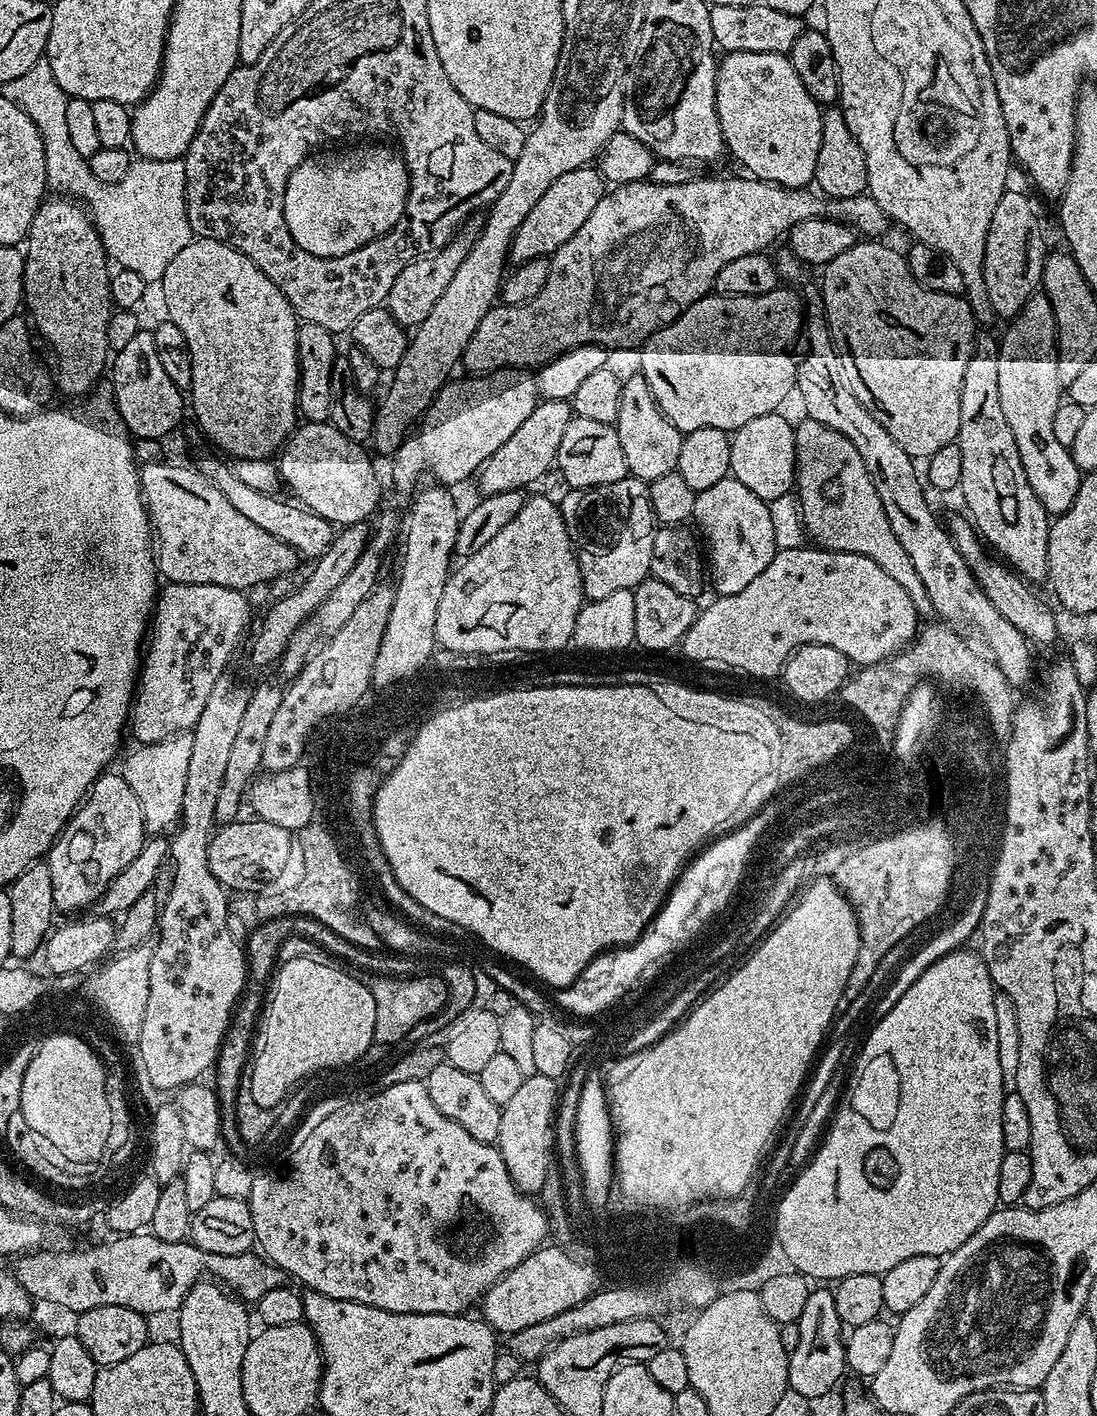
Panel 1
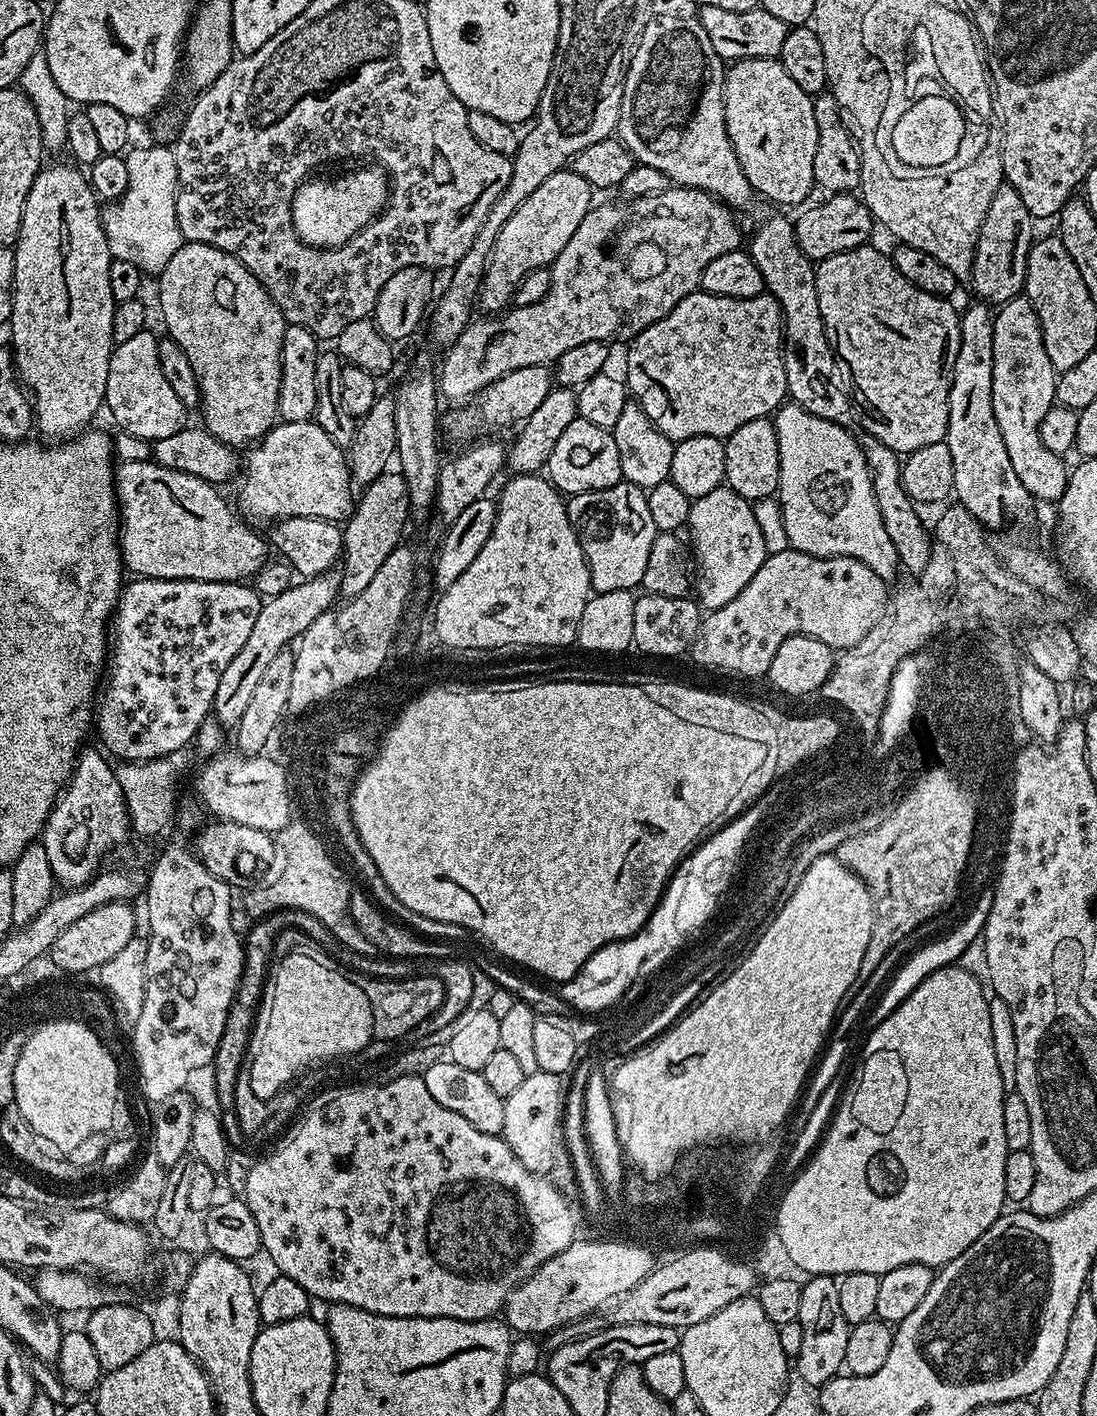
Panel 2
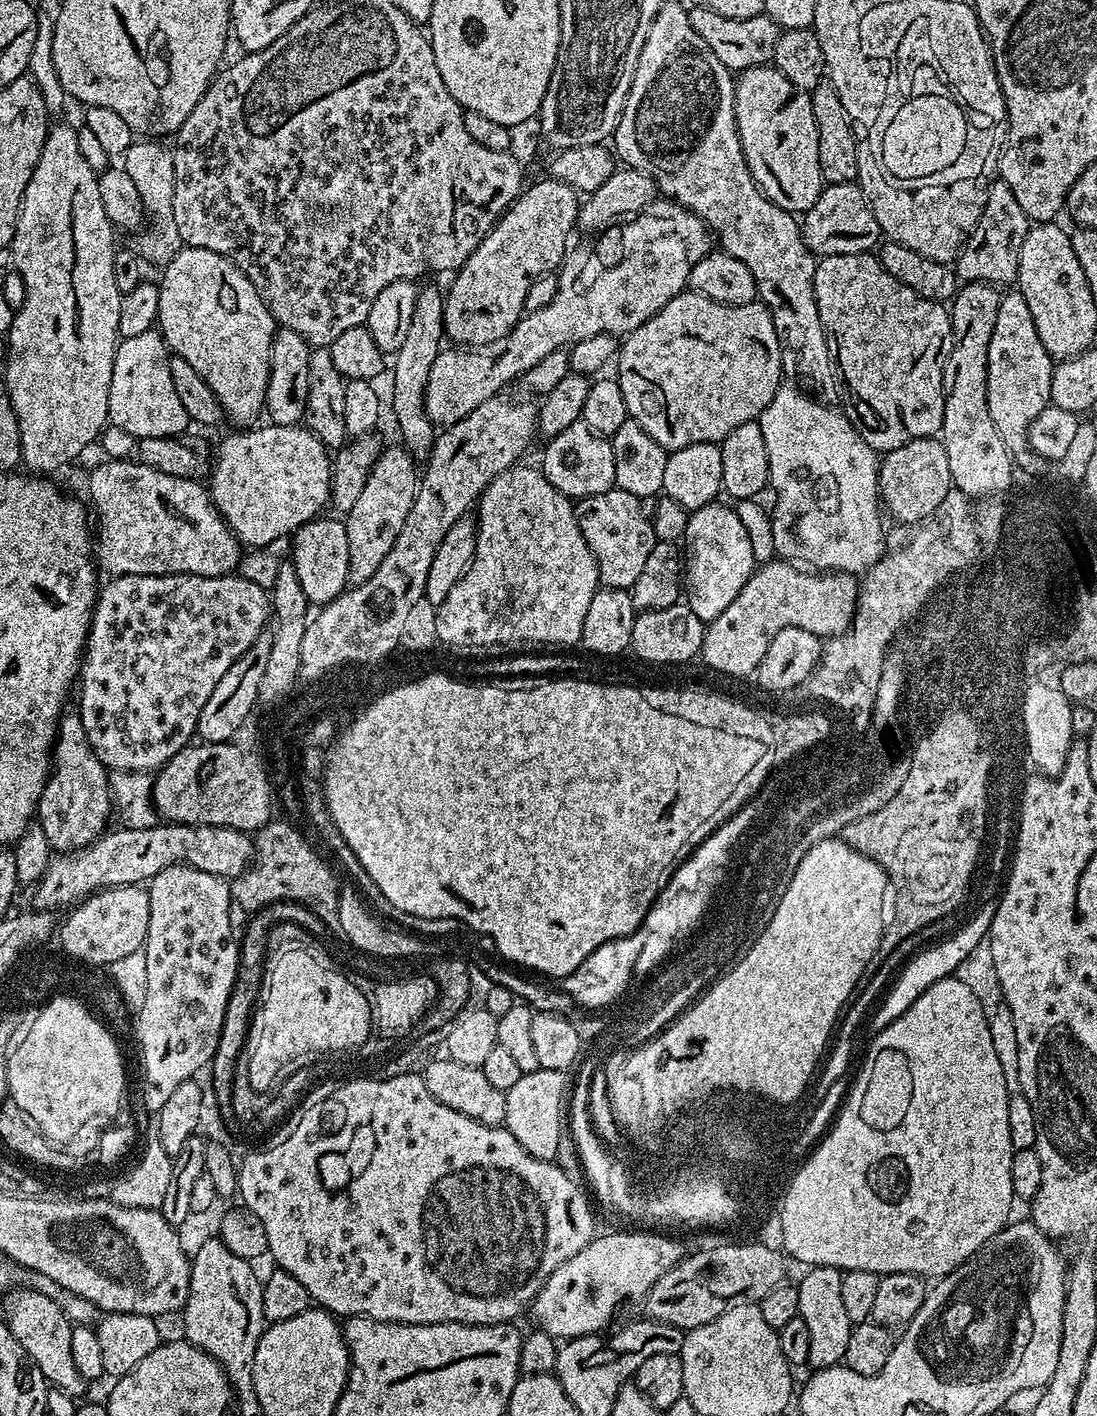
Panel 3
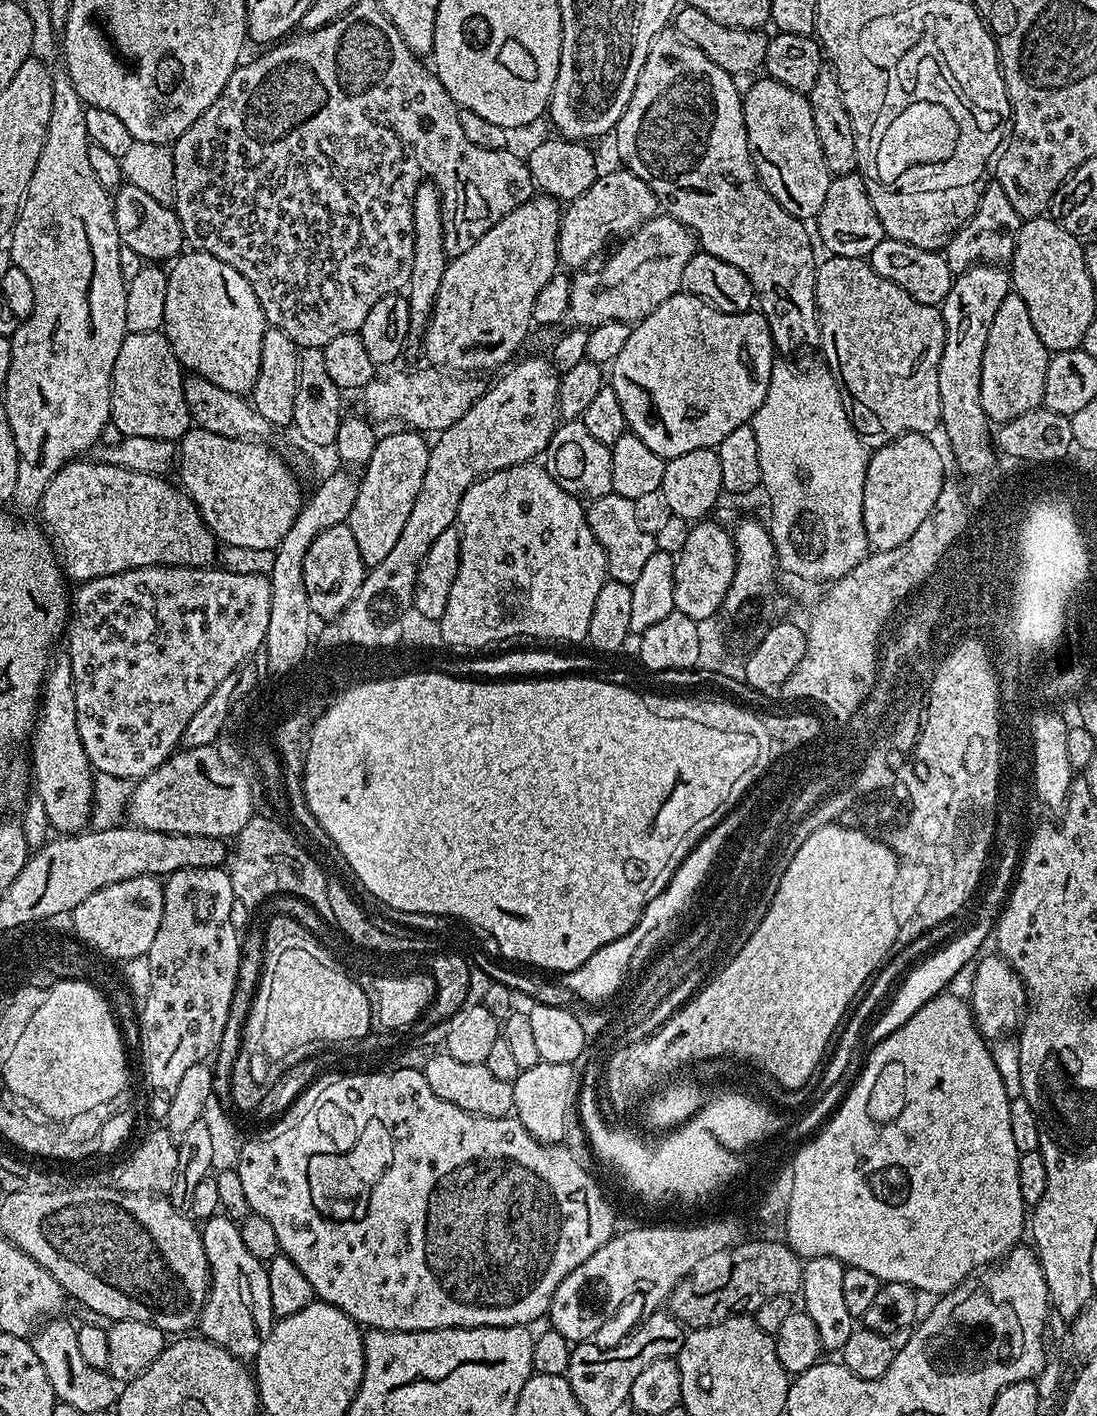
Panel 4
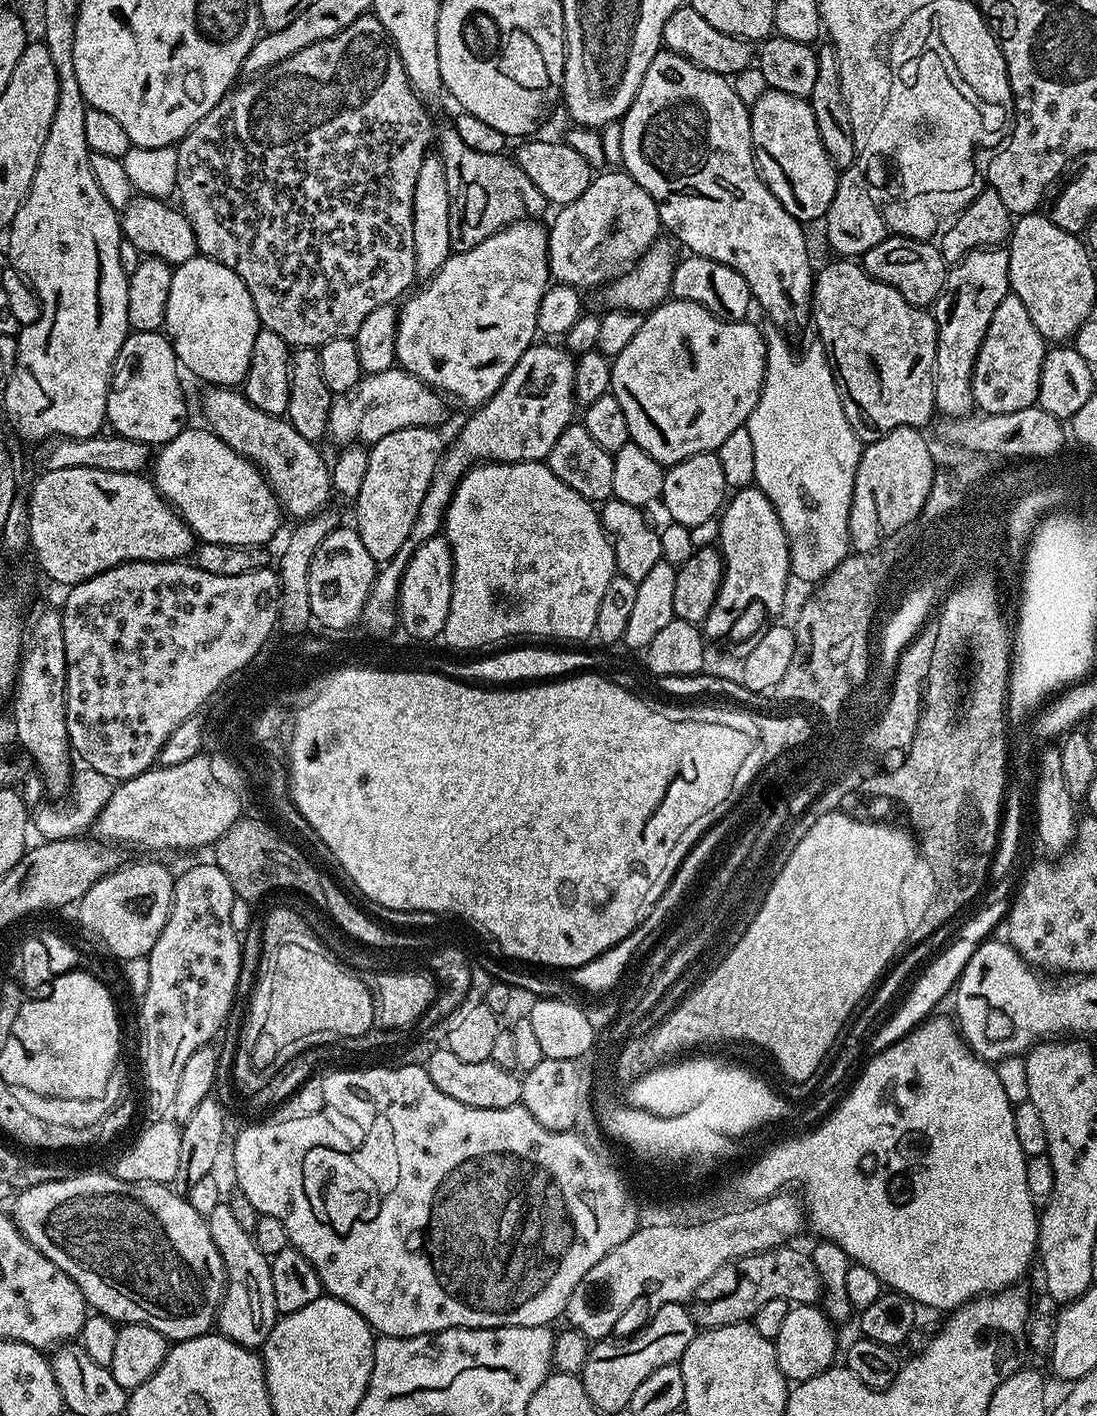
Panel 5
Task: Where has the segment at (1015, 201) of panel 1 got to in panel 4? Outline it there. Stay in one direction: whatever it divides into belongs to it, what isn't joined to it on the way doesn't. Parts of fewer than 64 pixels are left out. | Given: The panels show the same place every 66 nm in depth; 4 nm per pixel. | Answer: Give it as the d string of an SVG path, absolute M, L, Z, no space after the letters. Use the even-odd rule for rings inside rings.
M995 182L985 183L976 213L954 233L942 255L954 274L970 270L975 264L1007 265L1014 254L1021 223L1018 210L1014 210L1010 198L1006 198L1006 190L1002 190L1002 186Z

